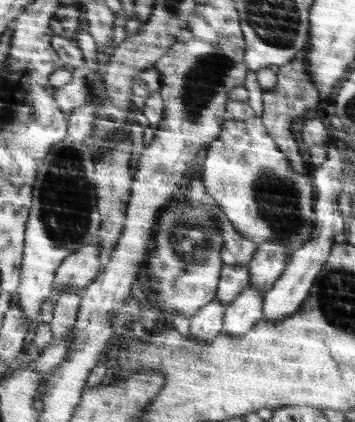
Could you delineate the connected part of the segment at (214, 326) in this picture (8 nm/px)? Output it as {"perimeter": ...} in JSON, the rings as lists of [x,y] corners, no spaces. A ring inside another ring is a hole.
{"perimeter":[[[215,297],[192,316],[189,335],[193,335],[193,338],[201,343],[212,343],[222,330],[225,312],[226,305]]]}

